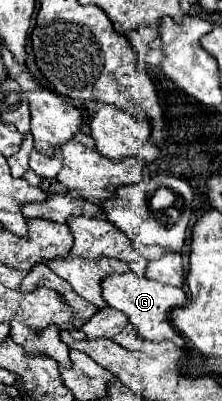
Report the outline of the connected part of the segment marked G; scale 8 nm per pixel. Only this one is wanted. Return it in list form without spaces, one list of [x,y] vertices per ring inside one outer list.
[[[124,272],[124,274],[110,274],[102,280],[102,296],[110,308],[116,308],[128,316],[128,320],[134,324],[134,328],[152,342],[158,340],[170,340],[176,346],[184,348],[184,340],[180,334],[174,332],[172,324],[168,322],[170,310],[184,306],[186,302],[186,292],[182,288],[166,286],[154,280],[148,280],[146,276],[136,276],[134,272]]]

